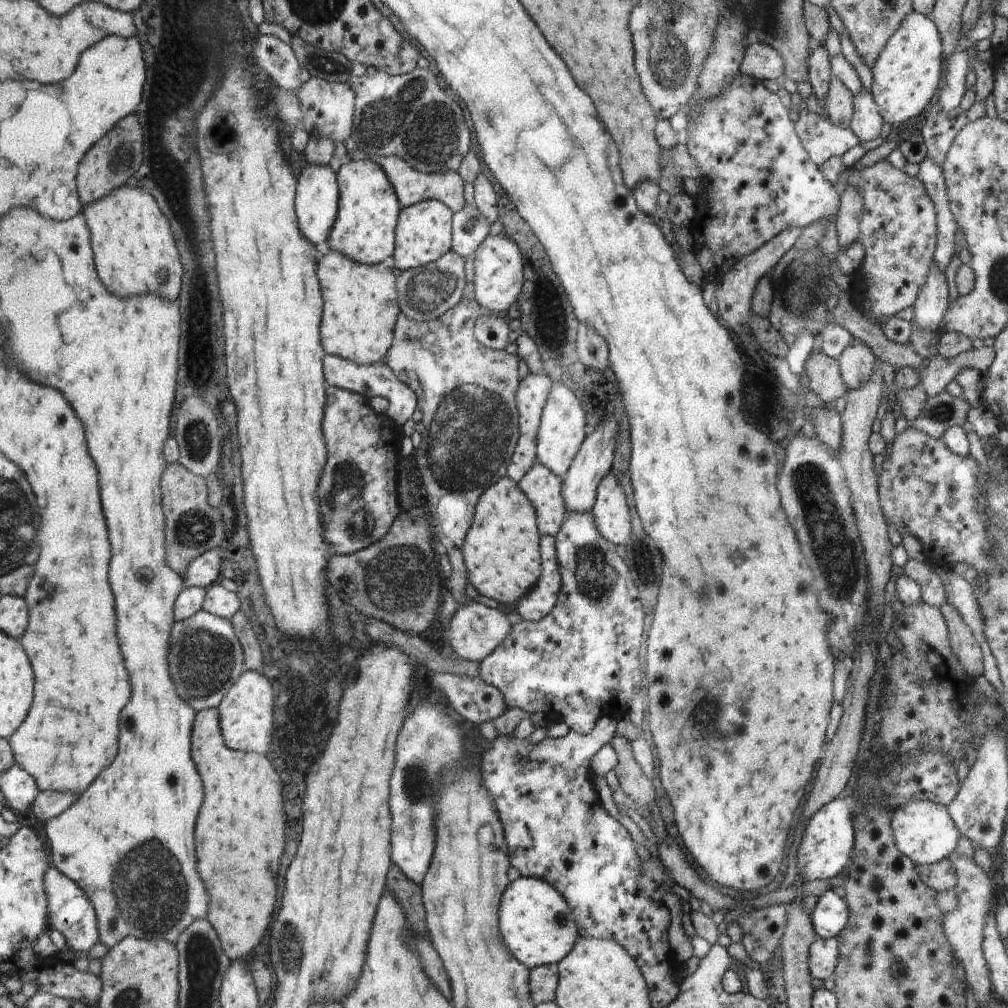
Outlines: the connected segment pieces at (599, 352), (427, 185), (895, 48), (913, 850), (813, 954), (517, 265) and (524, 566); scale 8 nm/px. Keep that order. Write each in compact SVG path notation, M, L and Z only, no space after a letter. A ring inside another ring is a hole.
M579 322L576 354L583 366L600 372L608 366L608 348L604 338L590 326Z
M369 156L374 162L382 166L386 176L390 178L390 184L394 186L394 192L397 193L398 201L401 207L410 207L414 204L422 203L426 200L439 200L446 204L453 215L456 215L464 208L464 188L462 188L462 177L458 172L418 172L412 165L406 164L406 161L398 156Z
M910 12L886 42L880 58L871 68L874 81L870 93L886 123L892 126L906 124L934 102L944 71L944 52L937 25L930 17Z
M916 800L898 807L894 818L890 820L890 828L893 828L897 848L913 863L935 864L948 858L960 840L960 832L956 830L955 823L946 806L930 800Z
M836 937L830 939L819 939L810 946L809 970L814 979L832 979L837 966L839 956L838 940Z
M500 233L498 236L488 235L483 244L474 252L474 289L477 290L477 300L482 307L492 310L497 314L502 310L508 310L516 300L522 290L522 254L516 242L510 237Z
M506 476L488 488L476 504L474 519L462 546L464 562L469 570L469 583L478 591L478 595L514 608L540 578L540 538L537 510L516 482Z

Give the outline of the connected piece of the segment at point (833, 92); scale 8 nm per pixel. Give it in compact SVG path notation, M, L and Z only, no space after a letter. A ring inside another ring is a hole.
M832 76L826 94L825 117L832 125L849 128L854 112L854 96L838 76Z

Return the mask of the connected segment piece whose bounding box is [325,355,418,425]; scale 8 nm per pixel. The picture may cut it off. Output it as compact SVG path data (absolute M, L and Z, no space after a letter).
M327 355L325 368L326 384L330 384L330 386L346 388L350 392L370 399L373 397L386 398L390 403L386 415L392 418L394 422L397 422L397 424L404 425L408 418L414 414L414 410L416 410L416 404L418 404L418 400L416 400L417 394L414 393L414 390L409 385L404 384L400 378L397 378L397 374L384 362L372 365L358 365L340 356Z

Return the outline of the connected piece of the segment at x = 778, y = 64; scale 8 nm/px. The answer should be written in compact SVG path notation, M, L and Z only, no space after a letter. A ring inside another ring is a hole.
M752 44L746 48L744 62L741 63L742 75L756 80L774 80L785 73L782 58L776 50L766 44Z

